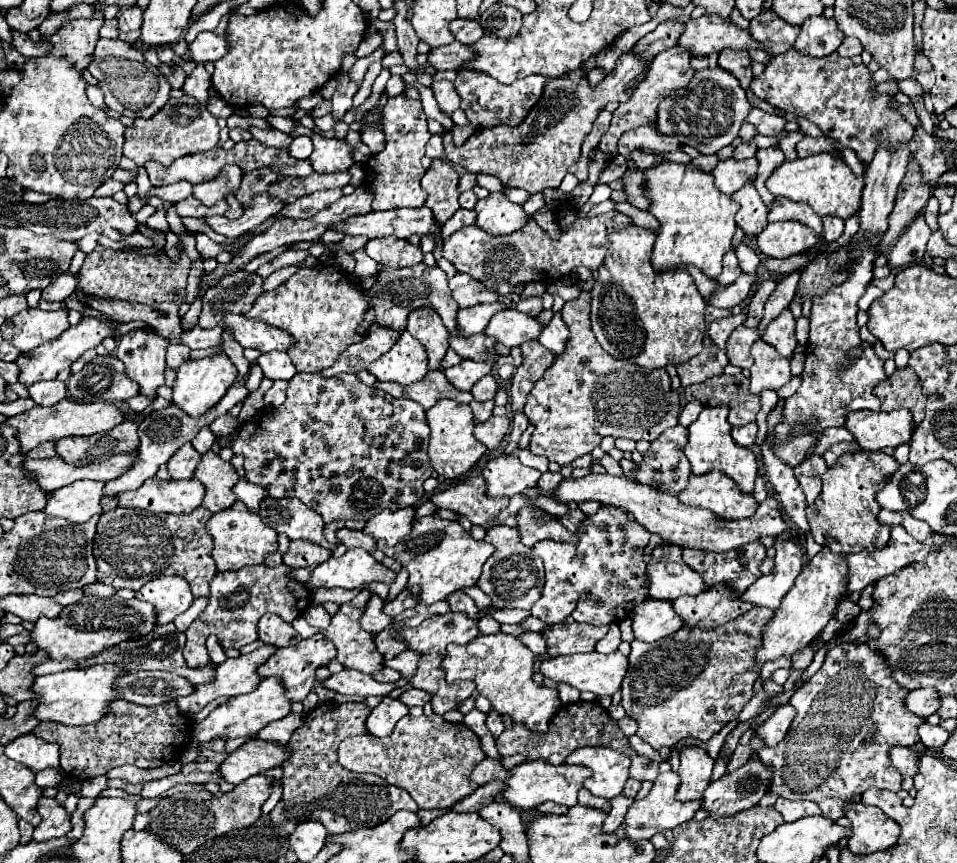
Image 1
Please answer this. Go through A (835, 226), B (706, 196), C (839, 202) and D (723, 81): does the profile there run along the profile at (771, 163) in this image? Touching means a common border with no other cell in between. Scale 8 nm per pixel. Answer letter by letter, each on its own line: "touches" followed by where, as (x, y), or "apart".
A: apart
B: apart
C: touches (768, 178)
D: apart

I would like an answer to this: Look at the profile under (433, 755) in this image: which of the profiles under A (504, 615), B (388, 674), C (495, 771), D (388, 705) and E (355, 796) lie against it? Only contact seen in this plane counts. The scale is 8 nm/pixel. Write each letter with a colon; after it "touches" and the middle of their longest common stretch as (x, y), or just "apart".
A: apart
B: apart
C: touches (472, 771)
D: touches (391, 732)
E: touches (388, 782)

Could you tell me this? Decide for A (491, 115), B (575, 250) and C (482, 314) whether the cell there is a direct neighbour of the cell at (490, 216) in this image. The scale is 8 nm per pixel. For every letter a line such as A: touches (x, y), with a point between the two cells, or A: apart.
A: apart
B: touches (502, 234)
C: apart

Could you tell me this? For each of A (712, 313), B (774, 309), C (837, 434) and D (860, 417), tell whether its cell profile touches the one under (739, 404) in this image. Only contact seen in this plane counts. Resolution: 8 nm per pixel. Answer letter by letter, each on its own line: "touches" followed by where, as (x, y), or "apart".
A: apart
B: apart
C: apart
D: apart

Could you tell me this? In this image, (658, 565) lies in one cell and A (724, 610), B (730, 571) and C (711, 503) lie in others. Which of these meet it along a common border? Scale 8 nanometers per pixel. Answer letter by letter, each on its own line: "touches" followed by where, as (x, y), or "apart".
A: touches (690, 595)
B: touches (693, 569)
C: apart

